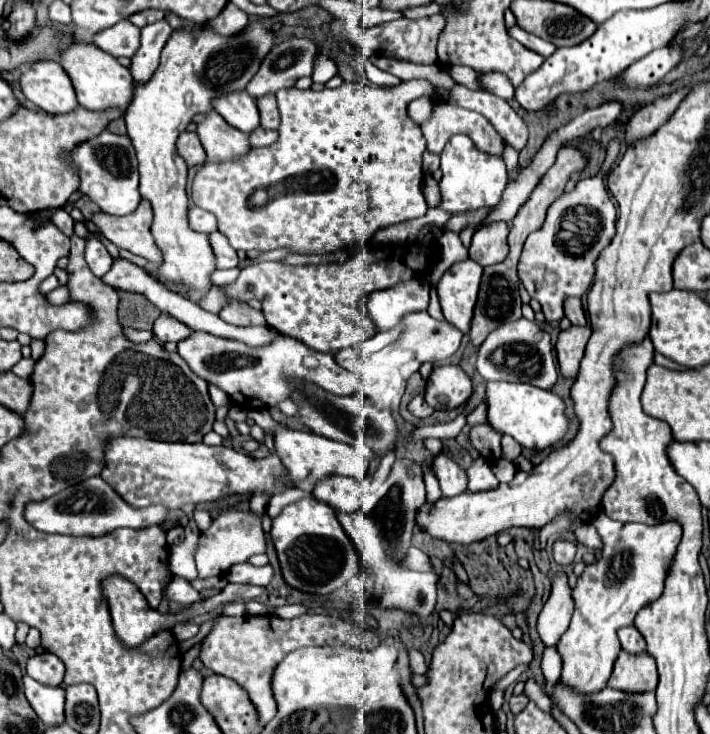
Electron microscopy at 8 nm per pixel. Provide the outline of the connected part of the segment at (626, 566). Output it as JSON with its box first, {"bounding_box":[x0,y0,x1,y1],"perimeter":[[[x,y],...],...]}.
{"bounding_box":[557,507,683,693],"perimeter":[[[593,507],[593,519],[591,519],[591,525],[593,525],[593,527],[597,529],[597,533],[601,535],[601,541],[603,541],[603,555],[601,555],[601,559],[599,559],[595,565],[587,565],[585,571],[581,573],[581,577],[577,579],[577,585],[575,585],[575,589],[573,589],[575,613],[573,613],[573,619],[571,619],[569,629],[561,635],[561,639],[559,639],[559,643],[557,643],[557,649],[559,649],[561,657],[563,657],[561,681],[563,681],[565,685],[577,689],[579,693],[593,693],[593,691],[599,691],[599,689],[605,687],[605,683],[607,683],[607,679],[609,679],[609,673],[611,673],[611,669],[613,669],[613,663],[615,663],[615,659],[617,659],[617,655],[619,655],[619,651],[621,651],[621,643],[619,643],[617,631],[619,631],[621,627],[629,627],[629,625],[633,625],[635,615],[637,615],[637,613],[639,613],[647,603],[653,603],[653,599],[659,599],[659,595],[663,593],[663,583],[665,583],[665,579],[667,579],[667,567],[671,567],[671,555],[675,555],[677,545],[679,545],[679,541],[681,541],[681,537],[683,537],[683,529],[681,529],[681,525],[679,525],[677,521],[667,521],[667,523],[653,525],[653,527],[651,527],[651,525],[639,525],[639,523],[625,523],[625,525],[621,525],[619,521],[609,519],[609,517],[607,517],[599,507]]]}

